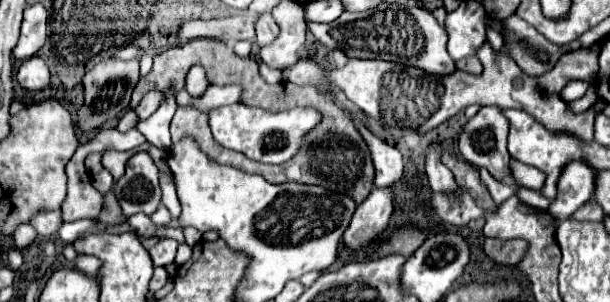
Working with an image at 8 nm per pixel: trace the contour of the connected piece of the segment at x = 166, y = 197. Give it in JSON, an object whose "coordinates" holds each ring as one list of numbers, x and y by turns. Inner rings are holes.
{"coordinates":[[164,169,160,171,160,189,162,189,162,203,168,207,168,211,172,213,172,217,178,217,180,209,178,209,176,189,174,189,174,183,172,183,170,175]]}

